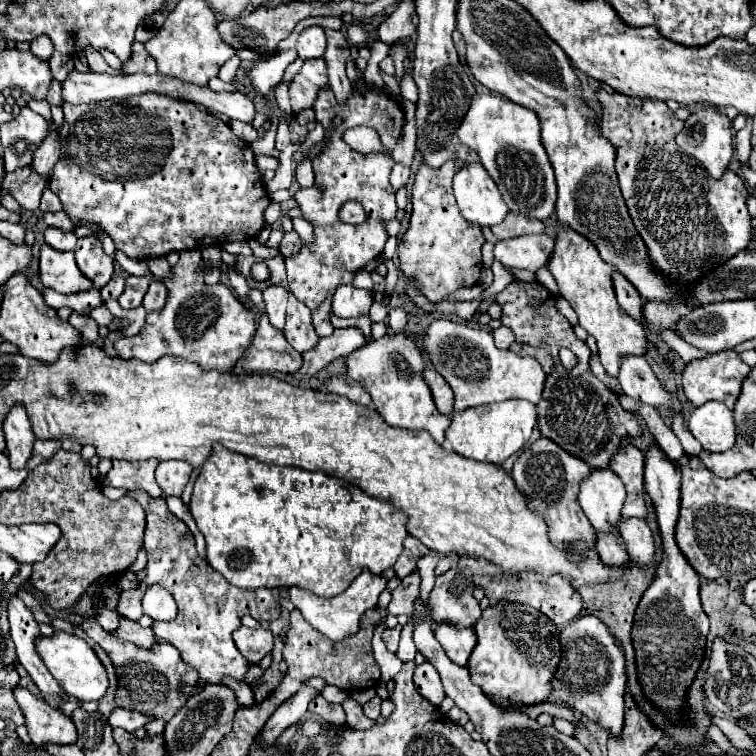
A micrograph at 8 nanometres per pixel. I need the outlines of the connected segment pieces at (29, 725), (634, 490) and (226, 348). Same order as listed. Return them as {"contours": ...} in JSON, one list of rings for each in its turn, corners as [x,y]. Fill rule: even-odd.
{"contours":[[[[16,685],[12,693],[26,717],[26,729],[34,745],[76,743],[76,727],[58,707],[52,707],[20,685]]],[[[624,443],[620,451],[610,459],[610,469],[626,485],[626,501],[622,507],[622,517],[646,517],[644,503],[644,453],[632,443]]],[[[198,249],[182,251],[180,261],[170,269],[170,273],[166,277],[154,275],[152,281],[160,281],[168,289],[166,305],[164,309],[146,315],[146,323],[138,335],[116,339],[116,353],[122,359],[136,357],[146,363],[154,363],[164,355],[176,355],[200,365],[204,371],[230,371],[230,367],[236,365],[236,361],[252,345],[256,333],[254,313],[240,303],[224,283],[204,283],[202,255]]]]}

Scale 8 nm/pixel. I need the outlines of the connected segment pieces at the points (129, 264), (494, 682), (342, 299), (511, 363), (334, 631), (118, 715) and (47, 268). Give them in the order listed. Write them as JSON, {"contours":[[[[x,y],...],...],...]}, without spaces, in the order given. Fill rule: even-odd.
{"contours":[[[[120,251],[114,253],[114,261],[116,261],[128,275],[134,275],[134,277],[150,275],[150,269],[146,267],[146,263],[142,263],[140,259],[130,259],[130,257],[126,257],[126,255],[120,253]]],[[[496,603],[482,611],[480,621],[474,625],[474,633],[478,643],[468,659],[468,671],[476,685],[484,689],[484,693],[498,705],[534,705],[548,697],[550,693],[550,677],[554,675],[560,663],[560,643],[556,637],[556,625],[550,619],[544,619],[540,611],[532,611],[528,607],[520,607],[520,603]]],[[[340,285],[332,299],[332,311],[338,317],[360,317],[368,315],[372,305],[372,293],[366,289],[358,289],[354,285]]],[[[438,319],[426,331],[424,349],[432,359],[434,369],[454,389],[456,411],[506,399],[526,399],[538,405],[538,401],[542,399],[546,373],[542,371],[540,363],[532,357],[520,357],[510,349],[498,349],[494,345],[492,333],[484,327]]],[[[362,571],[354,583],[340,595],[332,597],[332,599],[324,599],[324,597],[316,597],[314,593],[306,591],[306,589],[300,589],[300,587],[292,587],[288,591],[288,597],[290,601],[302,611],[304,619],[314,627],[318,629],[322,635],[326,635],[328,639],[332,641],[340,641],[340,639],[346,639],[348,635],[356,635],[358,631],[358,625],[360,625],[360,617],[364,615],[364,611],[368,609],[374,609],[376,603],[378,603],[378,595],[386,589],[386,579],[382,575],[374,575],[370,571]]],[[[114,709],[112,711],[112,715],[110,715],[110,725],[112,727],[122,727],[122,729],[126,729],[126,731],[134,731],[134,729],[138,729],[138,727],[144,727],[146,723],[150,723],[154,717],[150,717],[150,715],[140,715],[138,711],[128,711],[128,709]]],[[[44,245],[40,251],[40,281],[44,287],[56,289],[64,295],[92,289],[92,281],[78,269],[72,253],[60,253]]]]}

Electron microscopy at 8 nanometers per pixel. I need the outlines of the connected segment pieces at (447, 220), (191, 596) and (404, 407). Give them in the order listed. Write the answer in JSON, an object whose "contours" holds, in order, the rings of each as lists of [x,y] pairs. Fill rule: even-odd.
{"contours":[[[[446,161],[440,169],[432,169],[428,165],[420,165],[412,189],[412,217],[410,217],[410,227],[406,235],[402,237],[402,243],[398,247],[398,259],[400,259],[400,271],[406,281],[410,281],[428,301],[444,301],[446,295],[460,287],[472,287],[478,283],[480,273],[482,273],[482,255],[480,247],[484,243],[480,227],[474,223],[468,223],[462,215],[460,209],[456,207],[456,199],[452,195],[452,177],[464,161]]],[[[130,491],[128,497],[136,499],[146,509],[144,549],[148,553],[148,575],[142,583],[144,587],[148,587],[148,583],[160,583],[168,587],[168,591],[174,595],[174,601],[178,603],[178,611],[186,615],[182,619],[178,613],[174,621],[152,623],[156,639],[168,641],[172,647],[176,647],[180,651],[180,657],[184,657],[184,663],[198,671],[198,683],[194,687],[184,685],[182,693],[192,695],[194,691],[204,689],[208,683],[222,683],[224,677],[244,681],[250,663],[240,655],[238,647],[234,645],[232,633],[240,629],[240,619],[244,615],[250,615],[258,621],[271,622],[278,619],[278,589],[274,597],[274,591],[270,589],[240,591],[240,587],[232,587],[220,573],[212,571],[212,567],[208,567],[208,563],[198,557],[190,529],[184,525],[184,521],[176,519],[168,511],[162,497],[154,499],[146,491]]],[[[414,333],[384,335],[382,339],[368,341],[364,347],[352,351],[352,355],[346,357],[348,375],[362,383],[364,391],[372,397],[376,411],[388,425],[404,429],[424,429],[434,437],[436,443],[442,445],[444,431],[450,425],[450,417],[444,417],[440,411],[436,411],[434,399],[424,383],[424,369],[424,351],[418,347],[418,339]]]]}

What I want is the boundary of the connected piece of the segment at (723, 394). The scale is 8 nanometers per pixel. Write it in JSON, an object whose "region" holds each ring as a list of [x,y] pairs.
{"region":[[[722,351],[722,353],[714,353],[714,355],[708,355],[704,359],[688,363],[684,373],[682,373],[682,387],[684,387],[686,397],[694,405],[704,405],[706,401],[720,401],[728,409],[732,409],[738,395],[740,395],[742,381],[746,379],[748,373],[750,373],[750,367],[738,359],[738,353]]]}

